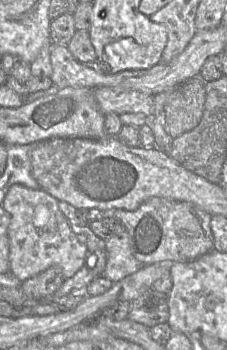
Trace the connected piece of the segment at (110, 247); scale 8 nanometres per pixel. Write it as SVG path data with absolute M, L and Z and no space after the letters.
M126 229L105 241L106 268L102 276L112 283L134 274L144 265L133 255L130 237Z

